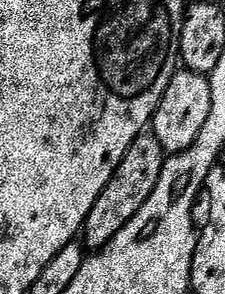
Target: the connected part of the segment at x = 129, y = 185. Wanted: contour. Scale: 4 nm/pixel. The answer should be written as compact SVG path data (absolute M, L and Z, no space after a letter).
M151 131L140 133L138 139L134 139L134 143L130 143L122 163L118 163L110 183L106 183L102 195L98 195L90 215L84 221L82 241L89 250L92 248L92 251L99 251L108 248L108 244L115 241L116 236L124 232L130 219L134 219L134 215L138 215L138 211L142 211L146 199L150 199L150 195L154 195L154 187L162 175L165 160L164 148L160 146L158 139Z

